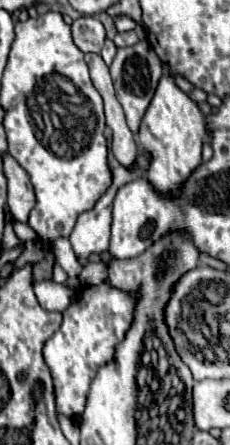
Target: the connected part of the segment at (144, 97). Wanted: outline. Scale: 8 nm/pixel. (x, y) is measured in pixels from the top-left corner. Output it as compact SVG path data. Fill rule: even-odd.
M140 41L136 45L132 45L132 47L120 47L118 49L118 53L116 53L116 57L114 57L112 65L110 65L110 73L112 73L112 79L114 79L116 97L124 107L128 127L132 129L132 133L138 133L140 119L146 113L146 109L148 109L148 105L150 105L152 97L154 97L154 91L158 87L158 81L162 77L162 63L154 55L150 45L146 41Z

